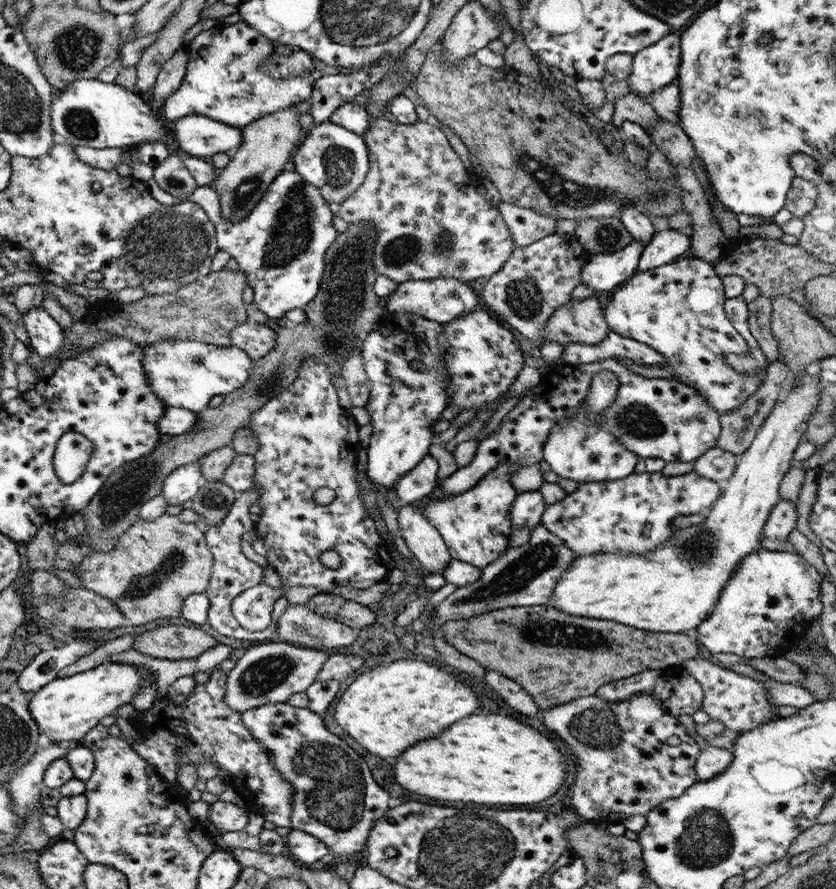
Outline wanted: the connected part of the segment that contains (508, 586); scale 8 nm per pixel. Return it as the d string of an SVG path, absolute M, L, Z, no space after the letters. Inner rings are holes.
M537 525L530 531L525 544L507 549L491 564L481 569L481 574L475 582L463 588L456 588L435 606L436 618L431 622L432 637L442 639L439 627L451 620L467 619L493 609L547 604L557 579L574 558L577 556L565 548L554 534L542 525Z

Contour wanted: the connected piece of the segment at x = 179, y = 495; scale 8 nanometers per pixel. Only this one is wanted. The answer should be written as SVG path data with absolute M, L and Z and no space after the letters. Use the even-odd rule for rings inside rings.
M197 462L181 465L164 478L159 495L168 505L181 505L199 490L204 481Z

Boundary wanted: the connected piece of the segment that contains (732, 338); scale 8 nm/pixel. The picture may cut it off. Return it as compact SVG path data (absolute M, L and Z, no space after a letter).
M697 258L677 260L634 275L610 293L603 316L607 328L625 338L644 342L664 356L664 366L680 377L684 385L693 387L720 415L743 404L764 379L765 368L744 374L724 363L725 356L747 356L745 339L733 328L723 310L722 280L710 262Z

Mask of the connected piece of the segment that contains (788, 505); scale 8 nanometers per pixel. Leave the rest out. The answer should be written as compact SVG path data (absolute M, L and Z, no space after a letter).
M780 498L769 511L760 533L765 538L785 540L789 531L795 527L795 520L797 520L795 504Z

